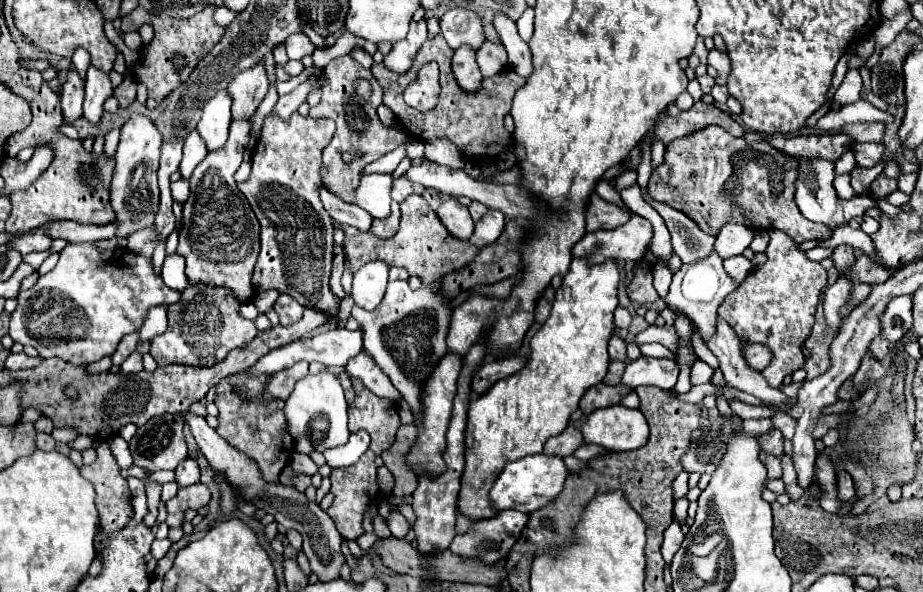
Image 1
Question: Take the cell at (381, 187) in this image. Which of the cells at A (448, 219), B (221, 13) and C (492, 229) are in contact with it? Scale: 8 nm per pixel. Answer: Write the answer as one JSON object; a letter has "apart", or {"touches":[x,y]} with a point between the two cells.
{"A":"apart","B":"apart","C":"apart"}

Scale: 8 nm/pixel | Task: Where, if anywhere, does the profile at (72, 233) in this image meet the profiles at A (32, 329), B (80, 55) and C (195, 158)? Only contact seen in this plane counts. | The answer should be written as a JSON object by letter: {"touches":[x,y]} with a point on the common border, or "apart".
{"A":{"touches":[81,241]},"B":"apart","C":"apart"}

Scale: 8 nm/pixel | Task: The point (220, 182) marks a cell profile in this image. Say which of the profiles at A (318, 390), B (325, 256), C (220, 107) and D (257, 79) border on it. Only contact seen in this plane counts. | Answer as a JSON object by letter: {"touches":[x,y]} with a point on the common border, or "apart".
{"A":"apart","B":{"touches":[259,233]},"C":{"touches":[226,139]},"D":{"touches":[240,117]}}

